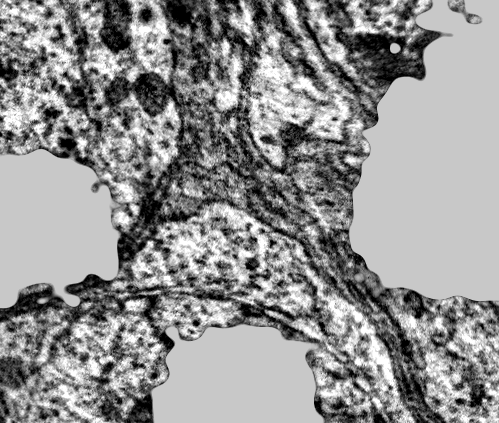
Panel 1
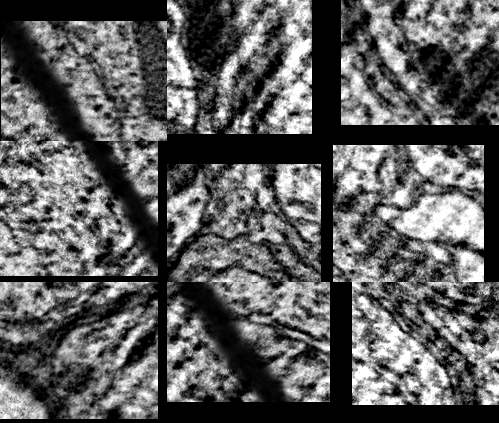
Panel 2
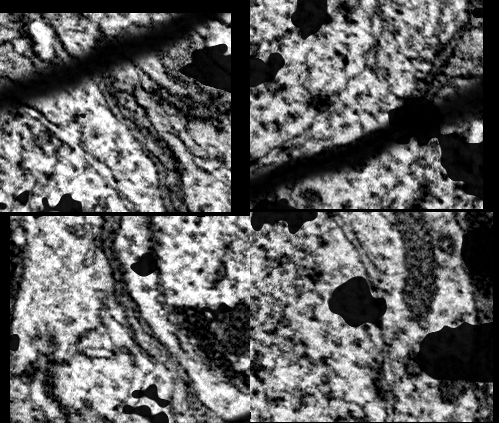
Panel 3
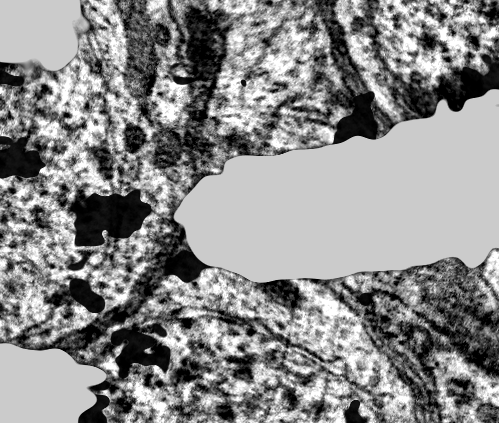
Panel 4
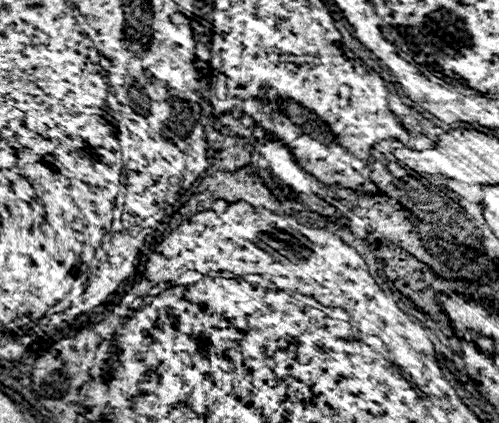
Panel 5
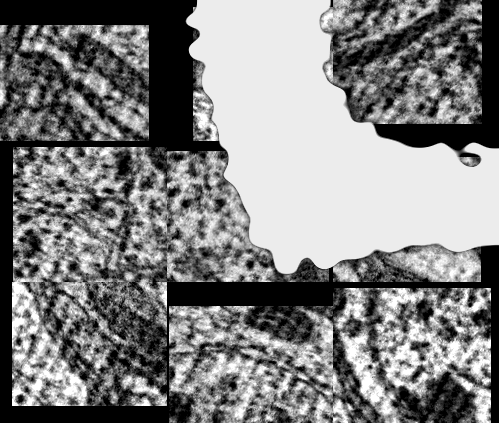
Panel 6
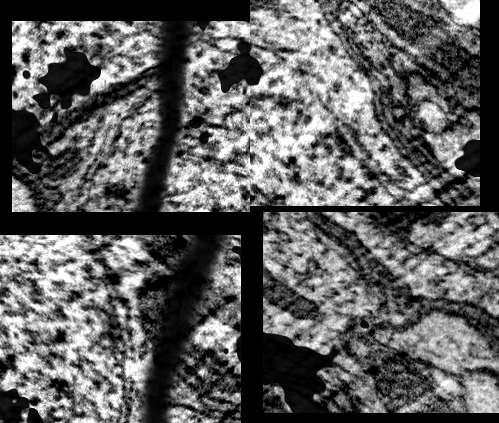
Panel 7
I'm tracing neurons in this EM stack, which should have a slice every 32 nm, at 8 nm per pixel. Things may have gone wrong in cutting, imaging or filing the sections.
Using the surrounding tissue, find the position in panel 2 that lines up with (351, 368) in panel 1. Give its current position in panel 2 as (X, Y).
(400, 389)

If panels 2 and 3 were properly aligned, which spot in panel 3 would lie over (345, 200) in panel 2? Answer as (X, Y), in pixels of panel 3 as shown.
(115, 30)

